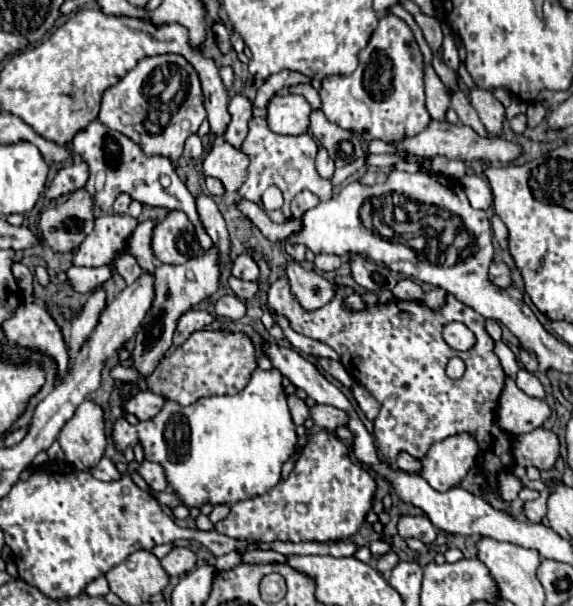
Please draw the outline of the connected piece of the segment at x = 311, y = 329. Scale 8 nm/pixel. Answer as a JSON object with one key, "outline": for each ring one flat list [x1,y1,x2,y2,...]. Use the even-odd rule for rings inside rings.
{"outline":[[279,278,267,292,267,310,285,316,295,332,329,344,339,354,347,372,381,402,373,434,383,458,391,466,395,466,399,452,421,460,431,444,467,432,479,444,477,462,487,480,513,468,513,436,507,434,493,416,497,412,505,372,499,358,493,354,495,342,485,332,485,318,475,314,469,306,463,306,451,294,447,294,447,304,437,312,419,302,403,302,397,298,385,306,377,306,377,296,365,294,367,310,363,310,363,314,351,314,343,310,343,294,343,288,337,288,335,302,323,306,323,310,305,312,289,292,287,278],[449,322,463,322,475,334,477,340,471,350,453,350,443,340,441,332],[451,356,459,356,467,366,459,380,451,380,445,374]]}

